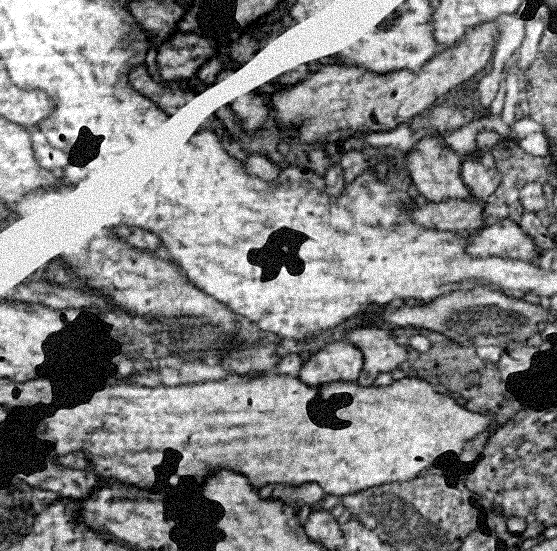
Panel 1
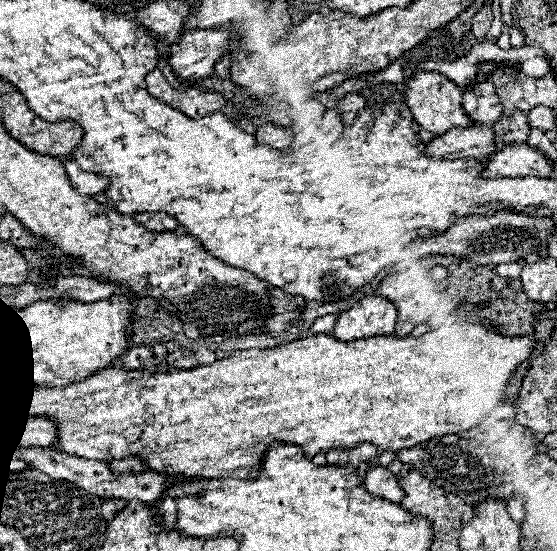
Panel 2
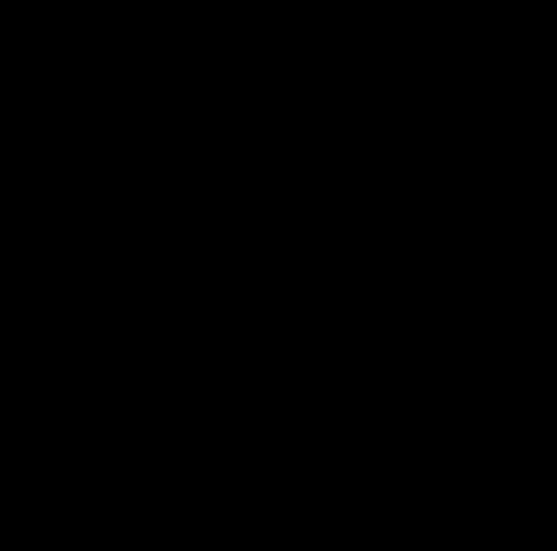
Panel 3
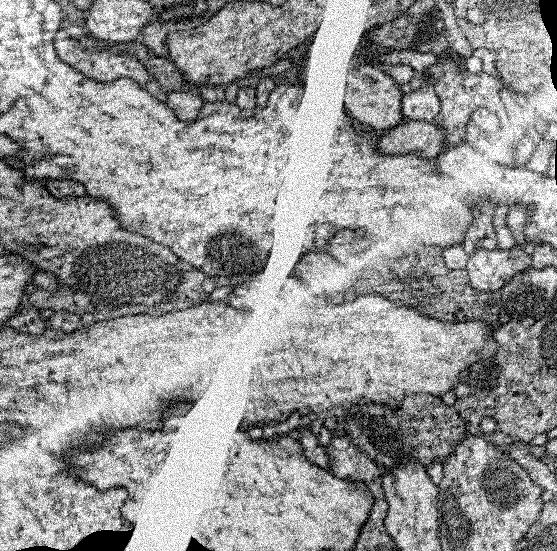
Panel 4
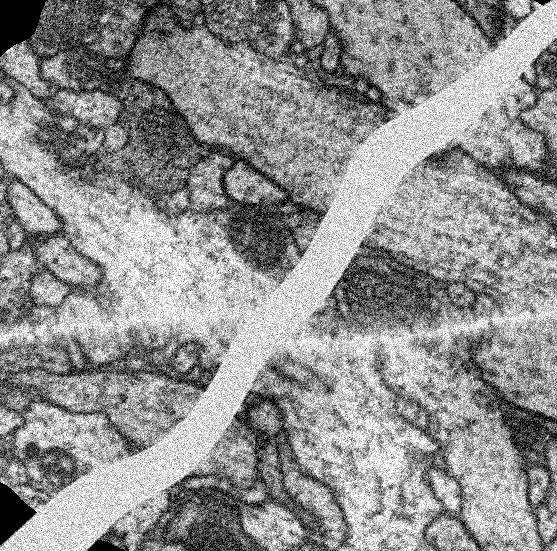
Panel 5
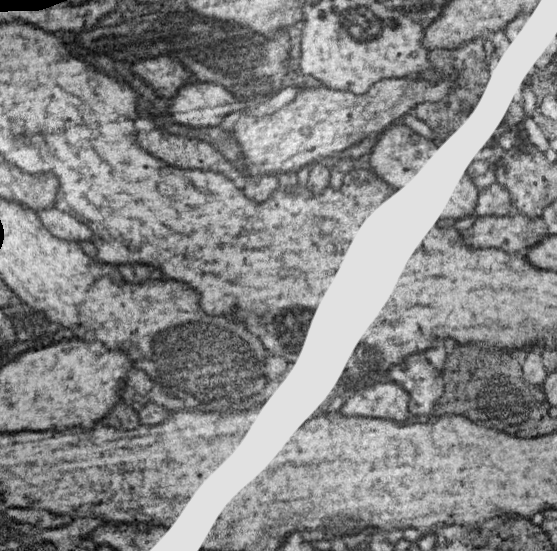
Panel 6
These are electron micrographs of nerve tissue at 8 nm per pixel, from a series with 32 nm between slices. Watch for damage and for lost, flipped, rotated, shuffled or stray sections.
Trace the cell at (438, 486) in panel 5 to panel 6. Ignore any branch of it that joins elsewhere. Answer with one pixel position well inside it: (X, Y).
(63, 227)

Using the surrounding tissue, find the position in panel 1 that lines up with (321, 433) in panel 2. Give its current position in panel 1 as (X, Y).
(272, 470)

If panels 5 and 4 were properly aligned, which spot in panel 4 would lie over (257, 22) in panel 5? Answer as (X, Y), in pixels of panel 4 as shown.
(394, 429)

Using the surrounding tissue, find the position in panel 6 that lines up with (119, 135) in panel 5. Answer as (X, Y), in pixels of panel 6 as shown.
(531, 375)

